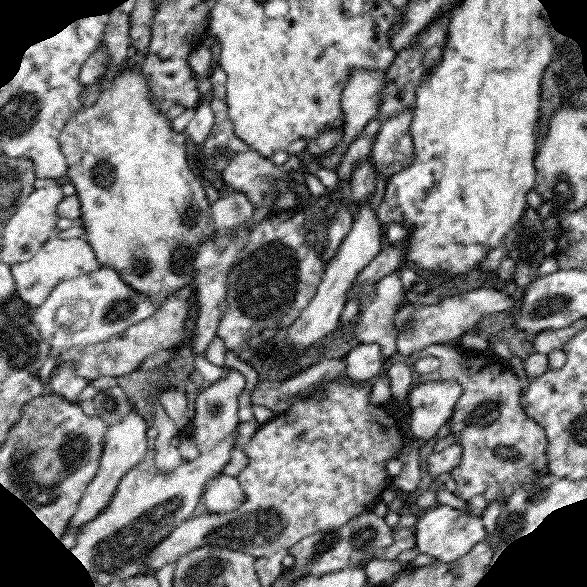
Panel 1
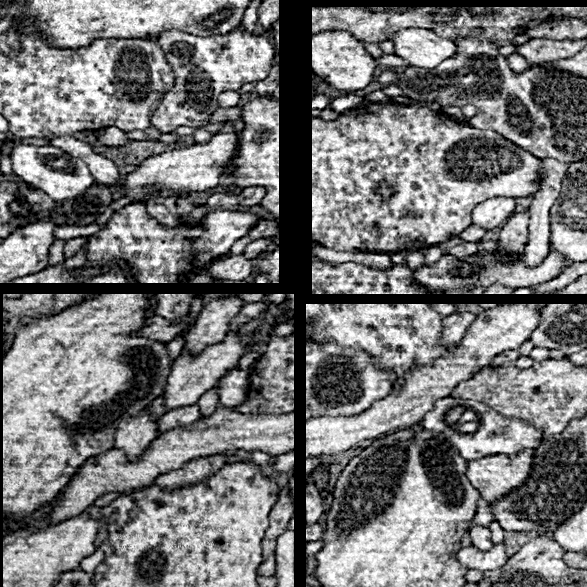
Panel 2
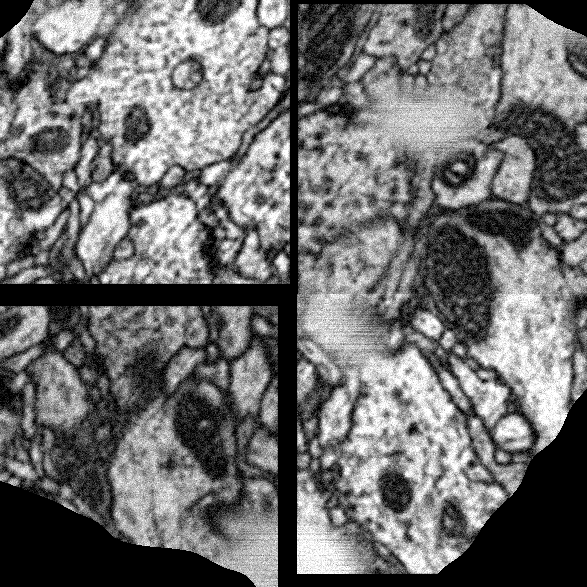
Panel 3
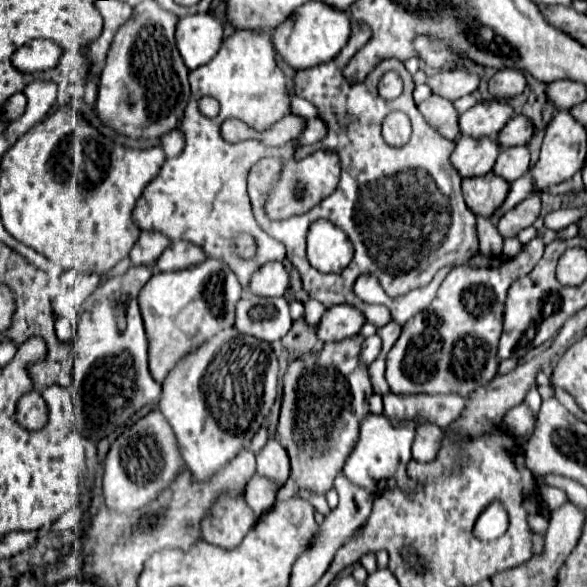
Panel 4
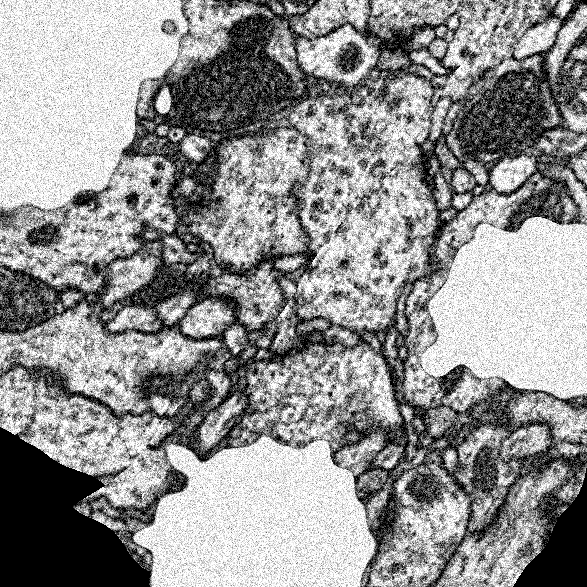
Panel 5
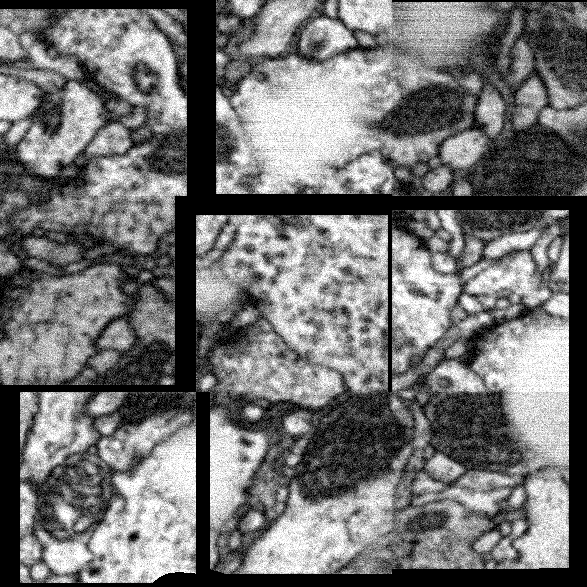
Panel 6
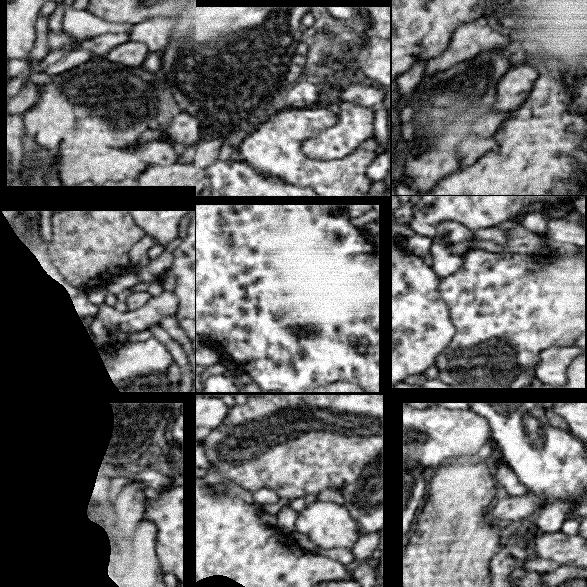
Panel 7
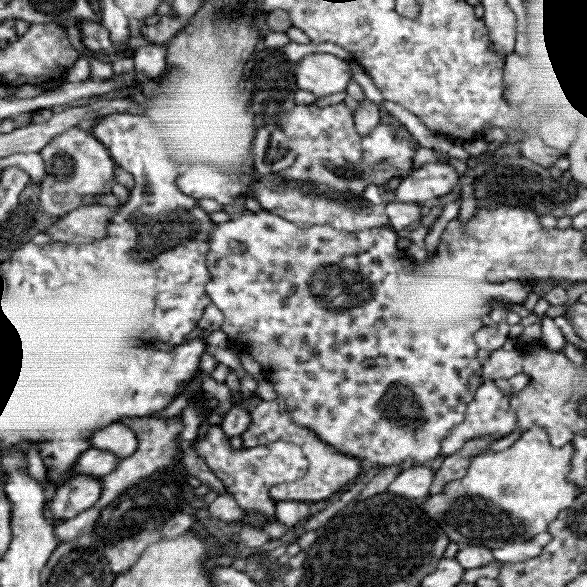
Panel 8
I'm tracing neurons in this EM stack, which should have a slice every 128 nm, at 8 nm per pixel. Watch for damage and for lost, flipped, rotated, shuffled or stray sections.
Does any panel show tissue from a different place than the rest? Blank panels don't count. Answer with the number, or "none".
4

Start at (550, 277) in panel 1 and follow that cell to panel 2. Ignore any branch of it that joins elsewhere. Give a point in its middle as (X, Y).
(62, 177)

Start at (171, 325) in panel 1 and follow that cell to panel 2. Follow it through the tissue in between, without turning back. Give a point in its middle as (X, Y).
(555, 392)

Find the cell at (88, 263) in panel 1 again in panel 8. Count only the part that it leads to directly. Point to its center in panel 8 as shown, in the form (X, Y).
(490, 414)

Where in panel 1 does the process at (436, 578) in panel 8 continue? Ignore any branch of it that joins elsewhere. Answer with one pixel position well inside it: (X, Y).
(26, 232)

